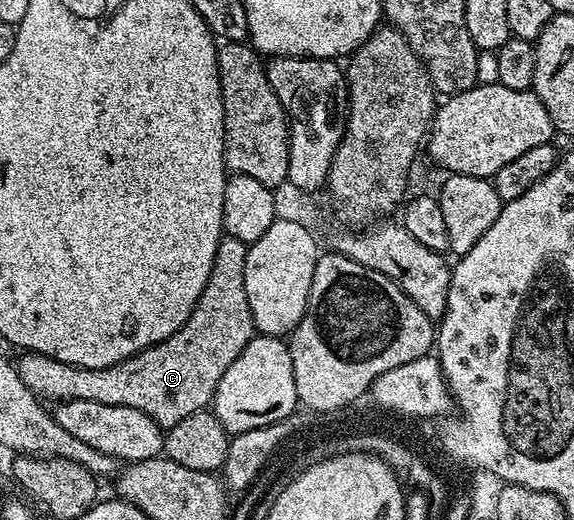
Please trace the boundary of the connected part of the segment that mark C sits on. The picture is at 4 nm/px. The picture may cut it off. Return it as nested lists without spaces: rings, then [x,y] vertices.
[[[224,235],[217,246],[213,270],[209,274],[209,282],[205,282],[205,290],[201,290],[198,304],[191,311],[191,317],[168,340],[122,360],[117,366],[101,370],[69,366],[65,362],[57,362],[57,358],[29,352],[20,355],[20,360],[17,360],[21,382],[25,382],[27,389],[44,401],[92,400],[141,410],[141,414],[149,414],[149,418],[153,418],[153,422],[157,422],[164,430],[177,426],[177,422],[181,422],[181,418],[189,418],[189,414],[204,411],[214,401],[221,374],[225,374],[225,370],[233,366],[237,354],[241,354],[252,336],[256,335],[253,314],[249,310],[249,298],[245,298],[245,254],[248,247],[245,242]]]

